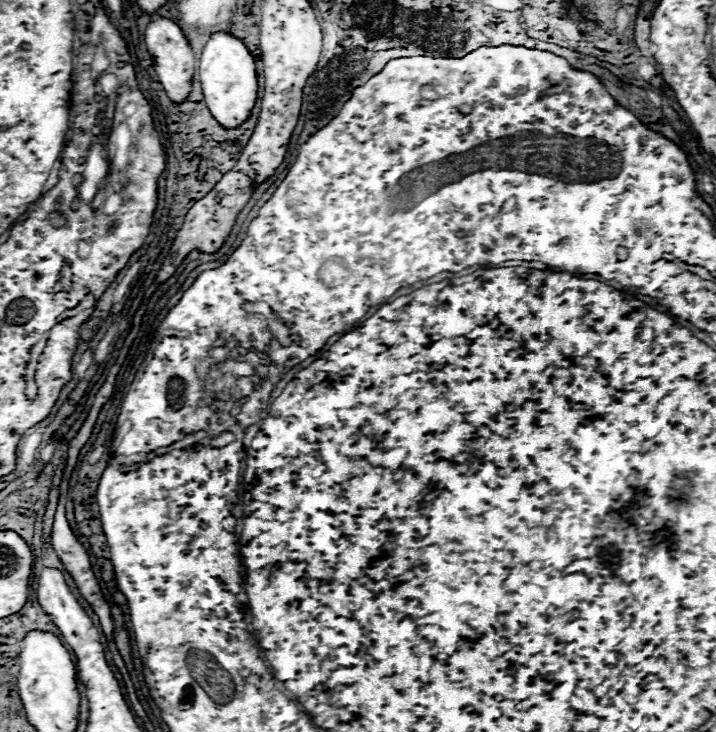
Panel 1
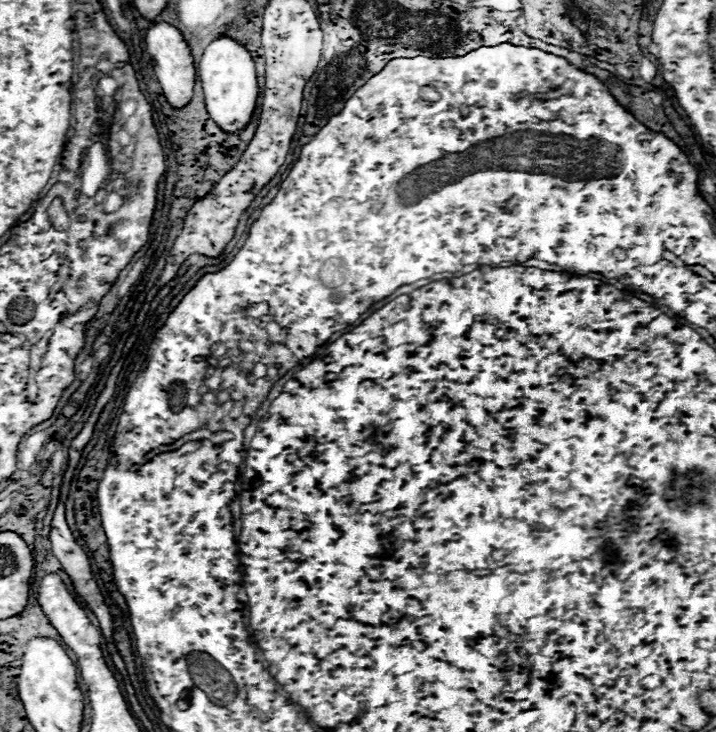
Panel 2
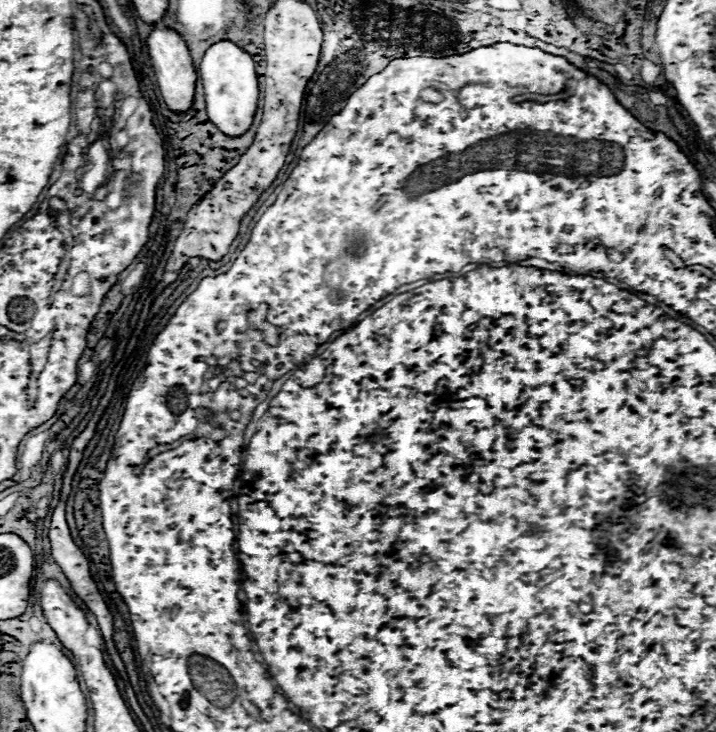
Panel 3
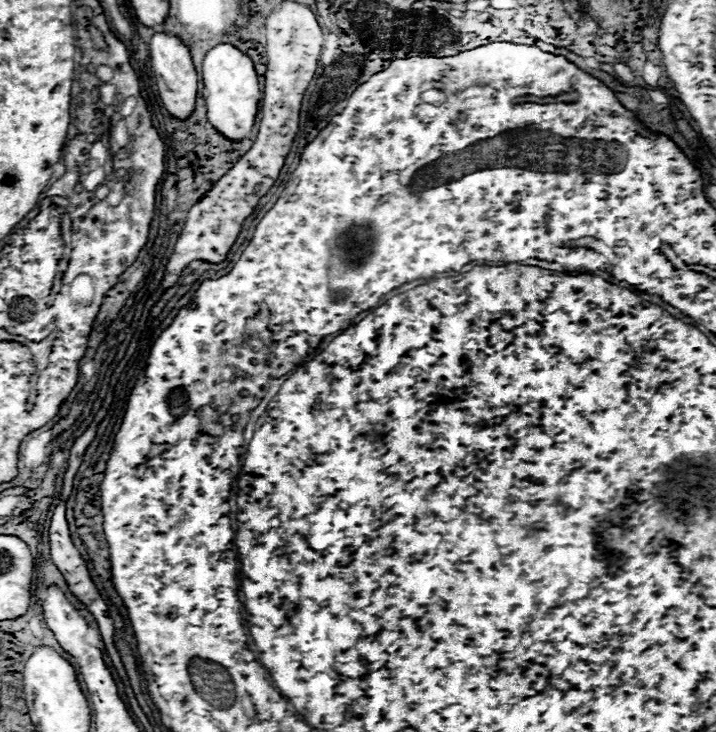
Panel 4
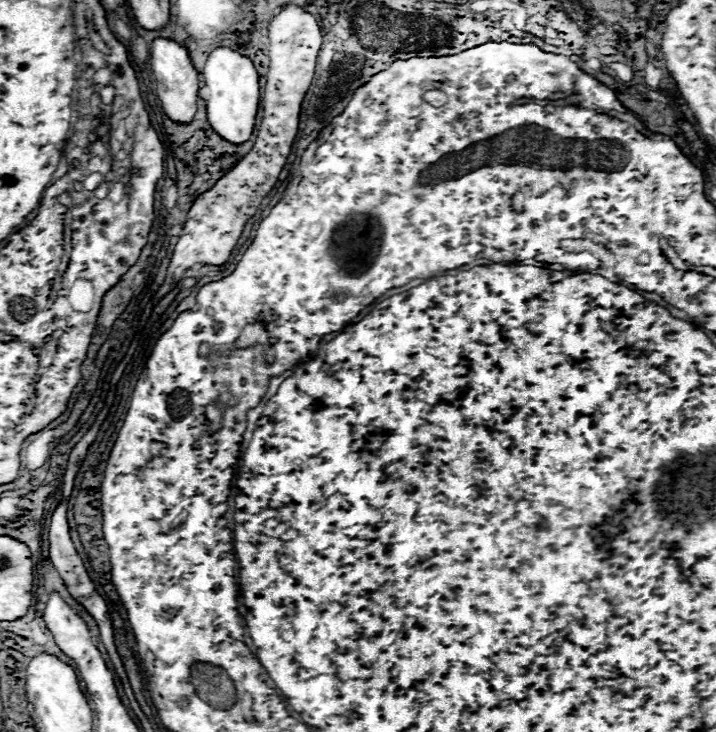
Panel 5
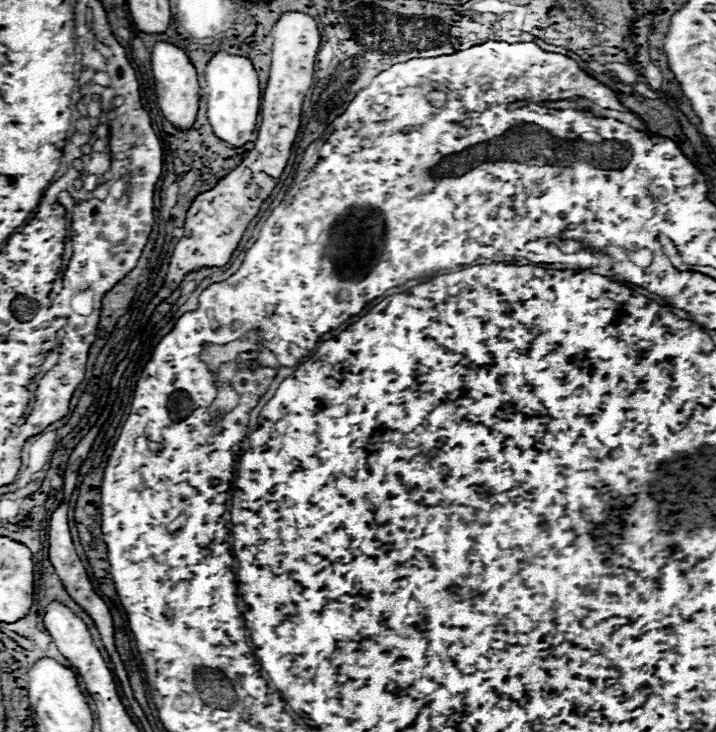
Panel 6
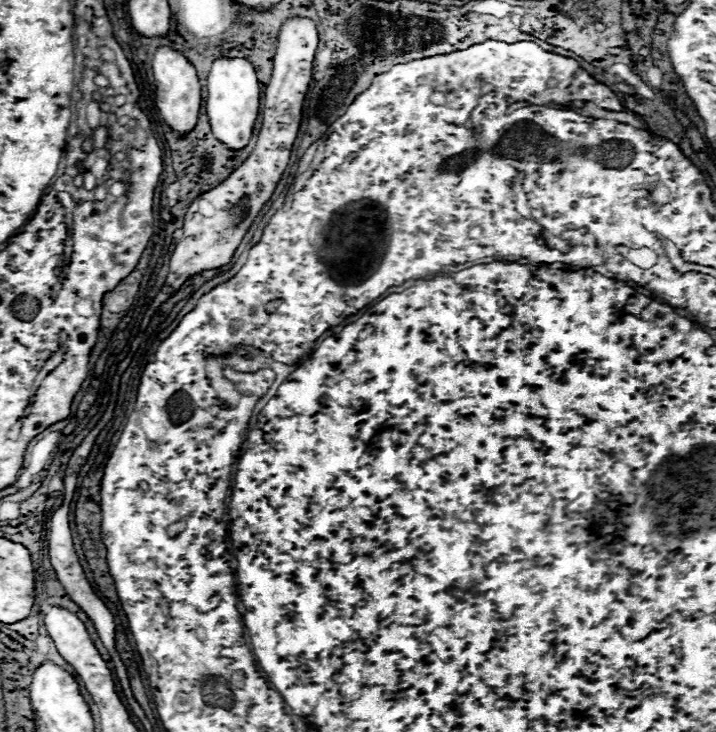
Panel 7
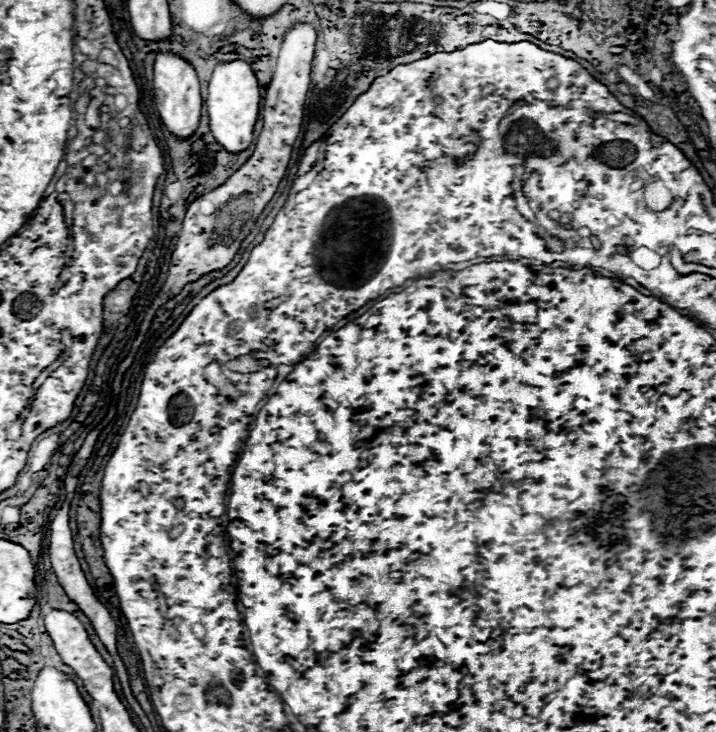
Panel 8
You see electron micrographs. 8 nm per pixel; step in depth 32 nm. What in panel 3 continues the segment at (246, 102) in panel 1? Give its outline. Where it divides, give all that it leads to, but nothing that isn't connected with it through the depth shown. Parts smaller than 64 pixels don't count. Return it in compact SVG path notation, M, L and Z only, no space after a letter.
M220 40L212 44L200 62L200 78L206 98L208 118L220 128L220 132L228 136L240 136L252 124L256 106L258 106L258 76L254 70L254 60L248 52L236 46L230 40Z

